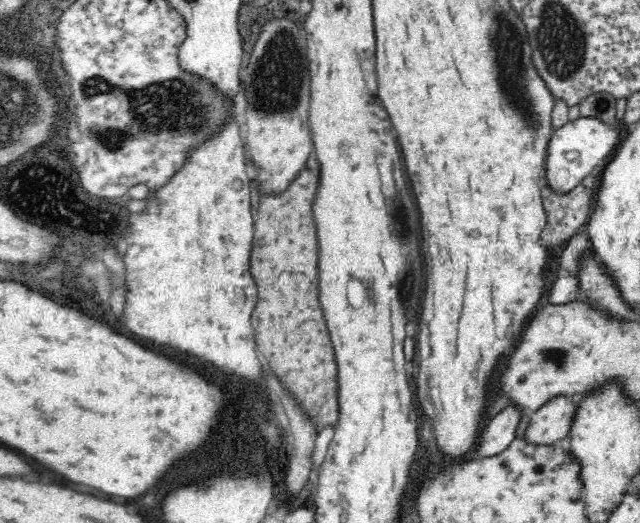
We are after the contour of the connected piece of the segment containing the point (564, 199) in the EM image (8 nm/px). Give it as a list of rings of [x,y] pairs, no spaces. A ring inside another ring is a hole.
[[[544,186],[540,197],[546,212],[547,223],[541,233],[544,244],[560,245],[572,235],[585,230],[592,211],[592,188],[576,186],[572,191],[561,194]]]

